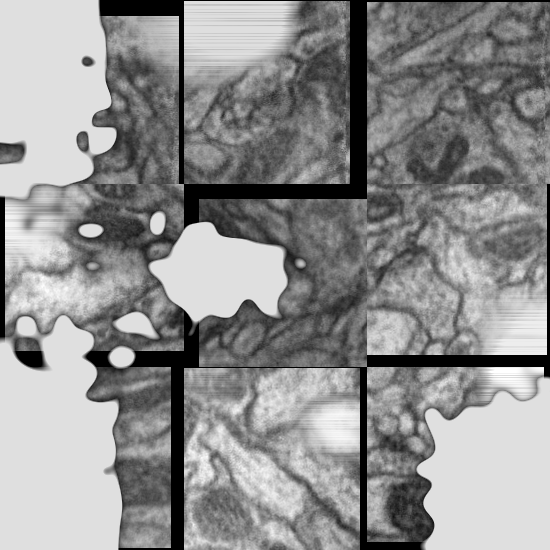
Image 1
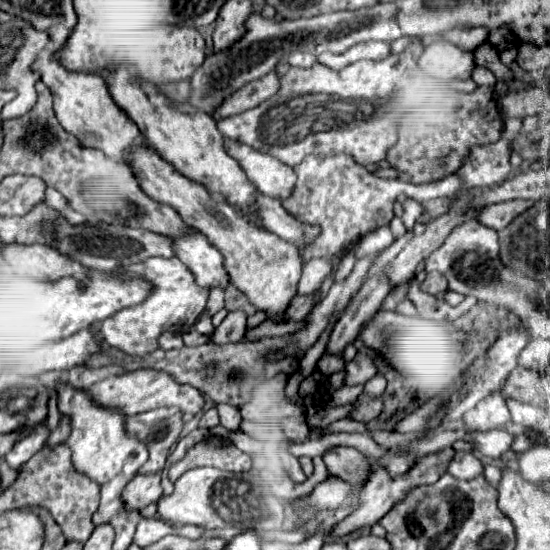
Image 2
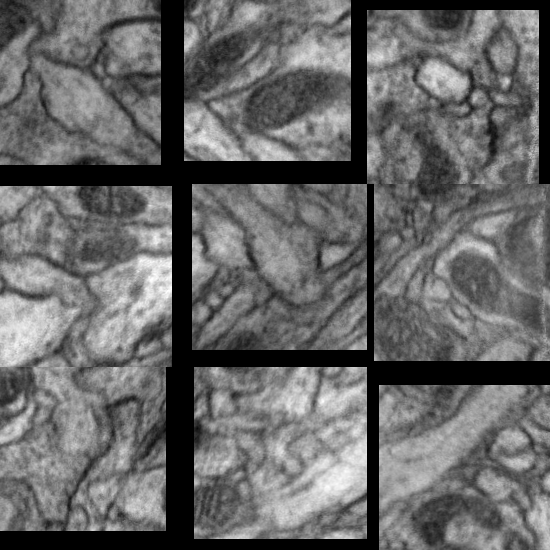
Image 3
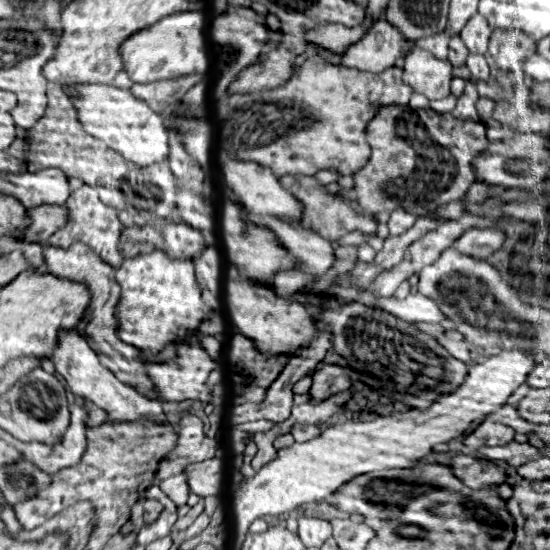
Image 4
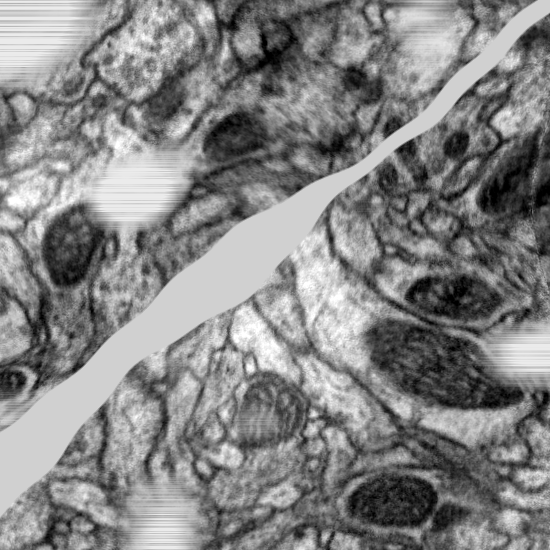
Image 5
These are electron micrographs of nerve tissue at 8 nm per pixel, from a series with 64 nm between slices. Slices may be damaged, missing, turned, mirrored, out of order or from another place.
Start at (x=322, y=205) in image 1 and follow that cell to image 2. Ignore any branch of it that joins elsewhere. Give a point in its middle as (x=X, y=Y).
(x=333, y=190)

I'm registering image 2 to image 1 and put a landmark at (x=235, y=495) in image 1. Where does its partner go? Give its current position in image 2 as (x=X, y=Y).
(x=54, y=122)

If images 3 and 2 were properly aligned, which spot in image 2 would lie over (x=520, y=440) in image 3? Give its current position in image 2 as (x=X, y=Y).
(x=499, y=416)

